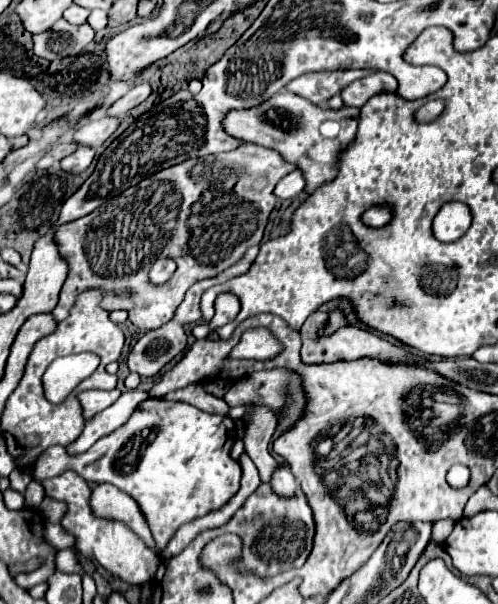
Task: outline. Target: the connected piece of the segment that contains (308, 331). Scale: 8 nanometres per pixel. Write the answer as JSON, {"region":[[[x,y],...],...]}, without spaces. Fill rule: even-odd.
{"region":[[[313,313],[309,315],[309,319],[303,323],[301,327],[301,339],[303,339],[303,347],[301,347],[301,357],[303,363],[333,363],[333,361],[343,361],[343,359],[359,359],[359,357],[381,357],[381,359],[399,359],[403,357],[407,359],[421,359],[415,357],[413,353],[409,353],[409,349],[393,345],[385,339],[379,339],[375,335],[371,335],[369,331],[363,331],[359,327],[343,327],[343,331],[337,331],[335,335],[327,335],[327,339],[319,339],[319,327],[327,323],[327,313]]]}

